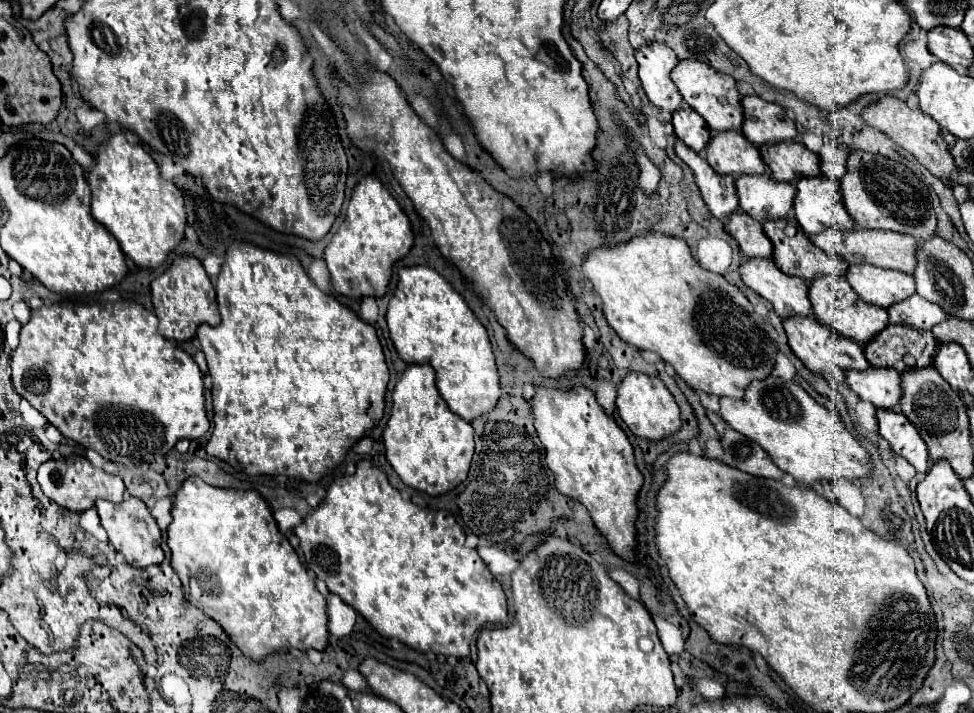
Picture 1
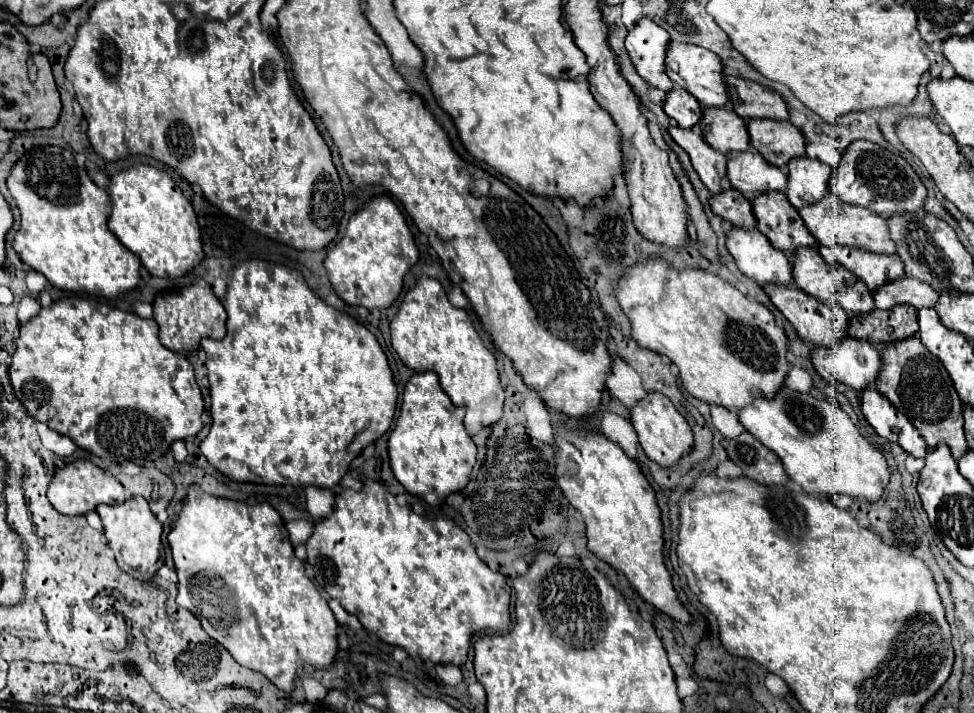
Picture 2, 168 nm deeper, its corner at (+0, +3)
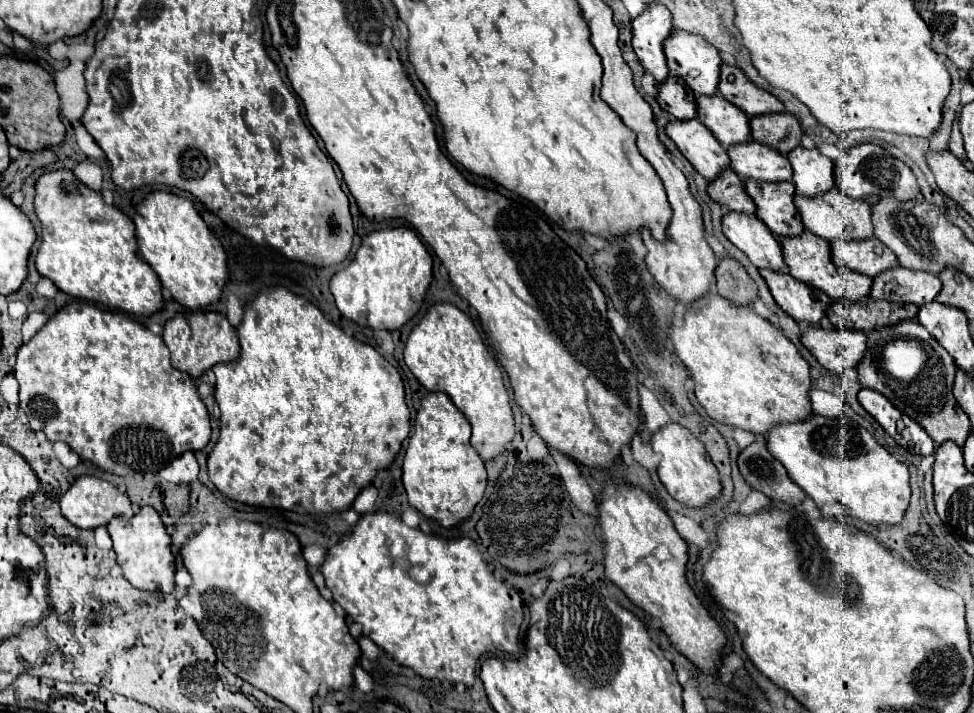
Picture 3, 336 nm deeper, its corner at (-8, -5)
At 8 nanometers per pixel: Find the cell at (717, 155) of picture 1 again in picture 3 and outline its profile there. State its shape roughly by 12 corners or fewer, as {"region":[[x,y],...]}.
{"region":[[699,95],[697,119],[723,147],[751,137],[747,115],[721,95]]}

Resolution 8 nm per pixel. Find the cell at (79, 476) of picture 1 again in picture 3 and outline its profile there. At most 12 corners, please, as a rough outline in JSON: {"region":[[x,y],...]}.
{"region":[[79,477],[61,497],[61,515],[79,529],[131,519],[125,493]]}

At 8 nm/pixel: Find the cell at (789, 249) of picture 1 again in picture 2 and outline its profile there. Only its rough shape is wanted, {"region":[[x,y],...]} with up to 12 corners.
{"region":[[785,193],[753,199],[769,243],[791,255],[819,247]]}

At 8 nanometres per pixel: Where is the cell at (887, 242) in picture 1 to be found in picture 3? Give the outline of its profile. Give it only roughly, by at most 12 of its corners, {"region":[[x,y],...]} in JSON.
{"region":[[839,187],[795,207],[821,239],[873,237],[871,205]]}

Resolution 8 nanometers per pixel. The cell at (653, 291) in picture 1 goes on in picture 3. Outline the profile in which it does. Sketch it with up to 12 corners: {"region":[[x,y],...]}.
{"region":[[711,291],[669,335],[717,423],[813,415],[809,363]]}

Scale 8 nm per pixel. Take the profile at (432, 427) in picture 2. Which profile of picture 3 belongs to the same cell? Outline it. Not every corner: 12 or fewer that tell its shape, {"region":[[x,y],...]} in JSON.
{"region":[[421,401],[405,451],[409,505],[445,529],[487,487],[469,421]]}

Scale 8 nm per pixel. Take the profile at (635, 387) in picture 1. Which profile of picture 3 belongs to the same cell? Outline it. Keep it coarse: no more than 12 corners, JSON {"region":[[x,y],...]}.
{"region":[[689,429],[651,437],[659,479],[687,507],[721,495],[719,471]]}

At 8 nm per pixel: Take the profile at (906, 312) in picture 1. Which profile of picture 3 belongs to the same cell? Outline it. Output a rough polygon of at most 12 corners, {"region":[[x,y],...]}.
{"region":[[889,267],[873,277],[871,297],[923,305],[941,281],[927,271]]}

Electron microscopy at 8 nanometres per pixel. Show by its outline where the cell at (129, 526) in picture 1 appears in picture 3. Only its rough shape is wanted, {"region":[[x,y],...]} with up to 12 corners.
{"region":[[153,507],[107,525],[123,577],[171,593],[171,537]]}

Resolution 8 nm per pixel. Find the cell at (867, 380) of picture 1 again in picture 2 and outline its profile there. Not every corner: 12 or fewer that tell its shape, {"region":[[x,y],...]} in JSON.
{"region":[[843,339],[815,349],[817,373],[857,391],[879,377],[881,353],[871,343]]}

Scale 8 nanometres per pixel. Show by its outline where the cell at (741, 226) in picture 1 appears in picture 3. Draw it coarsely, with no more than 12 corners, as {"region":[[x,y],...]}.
{"region":[[735,171],[707,185],[713,201],[729,211],[755,213]]}

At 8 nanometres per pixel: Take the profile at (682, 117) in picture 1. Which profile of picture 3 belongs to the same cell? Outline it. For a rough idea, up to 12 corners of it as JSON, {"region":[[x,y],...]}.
{"region":[[667,77],[657,103],[675,119],[695,117],[695,95],[679,77]]}

